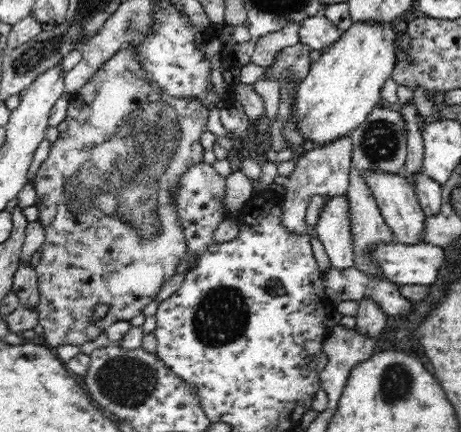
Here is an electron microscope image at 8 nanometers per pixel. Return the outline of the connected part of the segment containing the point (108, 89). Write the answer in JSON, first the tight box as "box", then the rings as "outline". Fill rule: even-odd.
{"box":[34,48,209,348],"outline":[[[133,48],[119,50],[111,59],[107,61],[99,71],[95,72],[81,89],[72,95],[66,111],[68,121],[67,131],[53,134],[53,143],[50,147],[48,157],[40,164],[34,180],[34,188],[38,200],[34,203],[38,209],[38,222],[45,230],[45,239],[39,251],[39,264],[36,267],[38,278],[39,293],[39,325],[43,326],[44,340],[47,340],[53,348],[62,345],[73,345],[81,347],[84,343],[93,342],[99,335],[106,333],[112,323],[118,321],[128,321],[142,313],[142,310],[155,301],[156,294],[159,293],[161,286],[176,275],[177,263],[185,257],[187,253],[187,243],[183,238],[183,230],[177,224],[175,216],[175,204],[173,204],[173,189],[179,183],[179,177],[195,163],[203,160],[204,149],[199,142],[201,135],[207,134],[207,117],[209,110],[201,104],[197,98],[189,100],[187,98],[171,98],[171,96],[161,91],[161,88],[149,78],[149,74],[143,72],[141,66],[133,58],[135,50]],[[145,87],[151,87],[155,91],[151,97],[145,95]],[[98,304],[107,304],[111,311],[105,317],[91,322],[94,308]]]}

